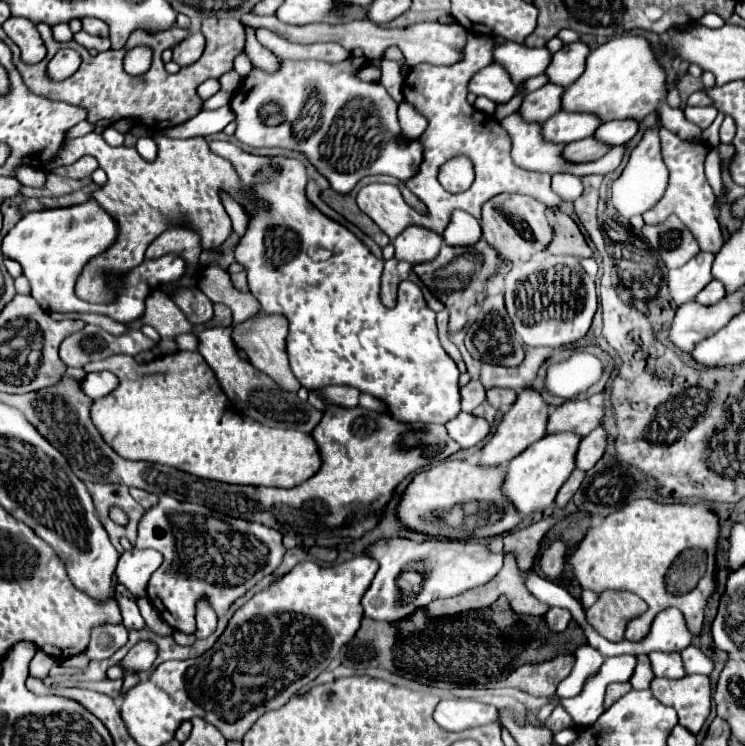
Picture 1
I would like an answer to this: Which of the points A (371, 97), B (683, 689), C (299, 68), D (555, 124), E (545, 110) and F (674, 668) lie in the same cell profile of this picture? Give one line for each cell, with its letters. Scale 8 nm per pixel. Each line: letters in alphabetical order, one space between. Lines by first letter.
A C
B
D
E
F

